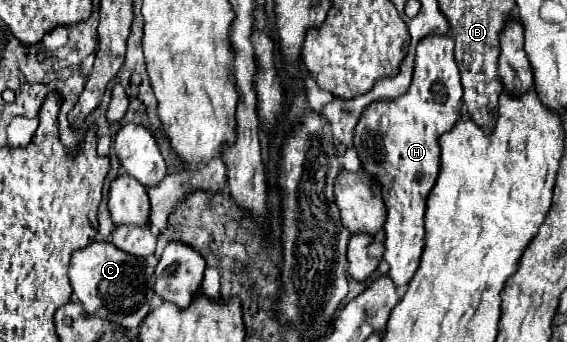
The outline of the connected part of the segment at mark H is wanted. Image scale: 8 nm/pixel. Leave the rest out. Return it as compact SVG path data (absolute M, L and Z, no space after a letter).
M430 34L416 48L414 78L408 92L392 100L372 102L354 128L354 148L362 168L382 186L382 200L388 210L384 260L390 264L388 274L398 288L406 288L420 266L426 198L440 172L438 138L456 124L460 108L462 82L454 62L454 38Z

